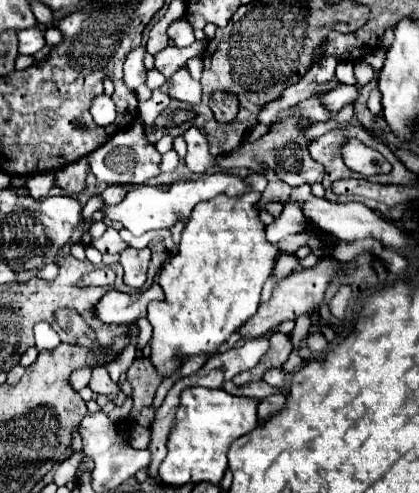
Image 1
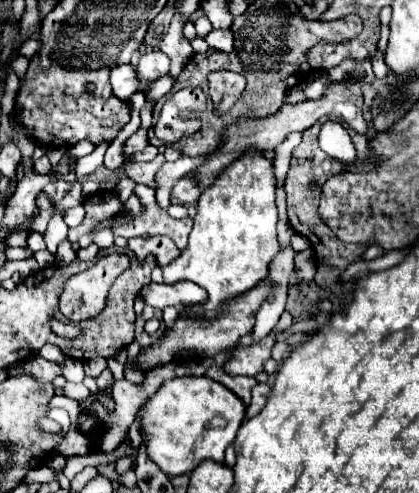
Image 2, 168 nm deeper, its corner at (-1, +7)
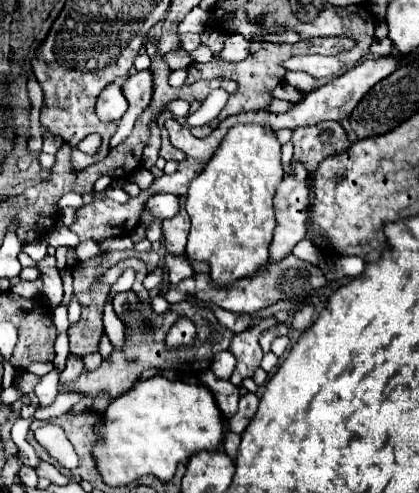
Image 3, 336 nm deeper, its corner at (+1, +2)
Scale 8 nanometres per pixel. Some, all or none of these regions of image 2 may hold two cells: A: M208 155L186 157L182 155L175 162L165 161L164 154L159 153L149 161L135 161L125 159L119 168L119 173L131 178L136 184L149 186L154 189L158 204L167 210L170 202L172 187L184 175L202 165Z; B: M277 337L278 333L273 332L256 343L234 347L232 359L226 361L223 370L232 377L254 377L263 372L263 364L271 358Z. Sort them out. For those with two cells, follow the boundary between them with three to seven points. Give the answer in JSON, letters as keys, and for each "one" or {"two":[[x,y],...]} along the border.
{"A":{"two":[[164,160],[155,173],[156,191]]},"B":"one"}

